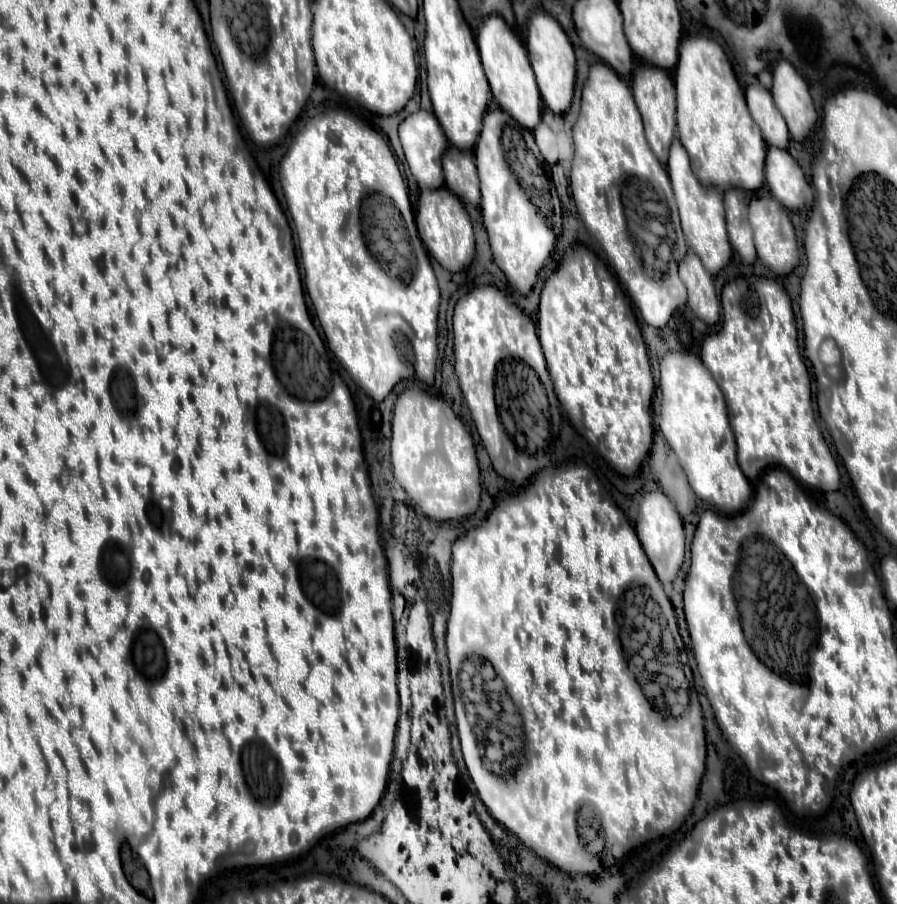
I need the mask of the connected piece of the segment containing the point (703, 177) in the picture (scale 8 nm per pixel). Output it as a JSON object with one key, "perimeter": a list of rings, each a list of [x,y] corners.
{"perimeter":[[[700,35],[684,39],[680,45],[680,59],[674,71],[674,85],[678,99],[678,139],[690,157],[696,179],[704,187],[714,187],[722,193],[732,187],[740,191],[758,191],[764,185],[766,143],[754,119],[750,117],[744,93],[736,81],[732,65],[722,47],[716,41]]]}

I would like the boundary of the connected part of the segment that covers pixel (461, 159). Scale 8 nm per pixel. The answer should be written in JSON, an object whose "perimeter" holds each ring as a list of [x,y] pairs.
{"perimeter":[[[450,147],[444,153],[444,179],[446,189],[452,191],[462,203],[480,203],[480,185],[472,151],[460,151]]]}

